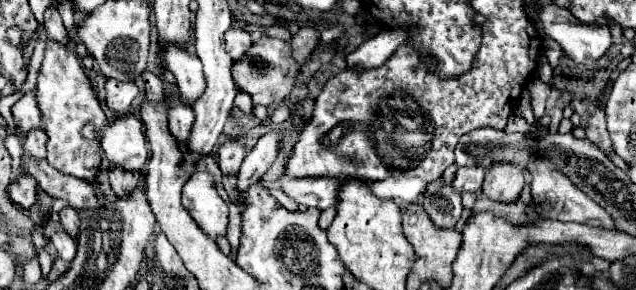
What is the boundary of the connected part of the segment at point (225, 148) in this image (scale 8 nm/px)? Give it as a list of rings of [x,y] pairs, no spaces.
[[[225,142],[219,146],[219,168],[223,176],[237,176],[241,162],[245,156],[245,148],[239,142]]]

